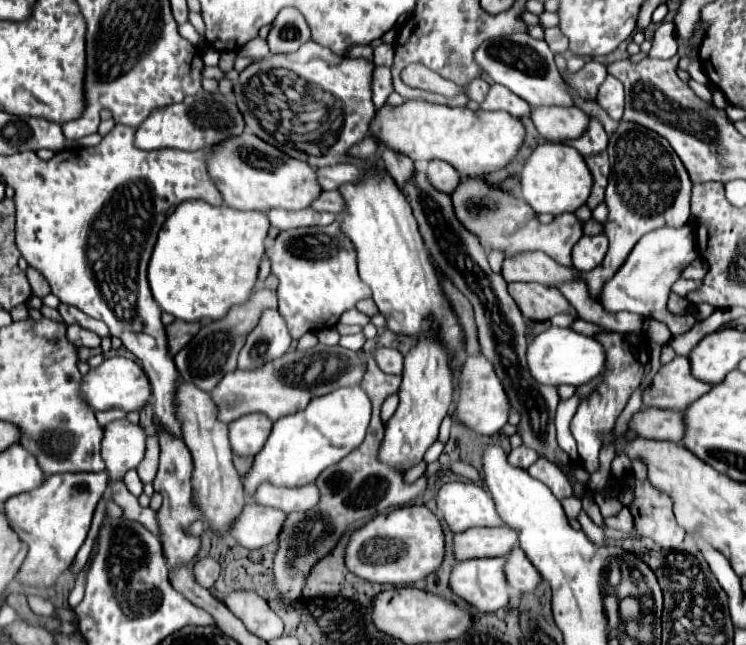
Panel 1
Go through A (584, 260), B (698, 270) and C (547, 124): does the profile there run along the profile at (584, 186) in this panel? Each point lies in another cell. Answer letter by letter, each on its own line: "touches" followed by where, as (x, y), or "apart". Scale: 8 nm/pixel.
A: apart
B: apart
C: touches (556, 141)

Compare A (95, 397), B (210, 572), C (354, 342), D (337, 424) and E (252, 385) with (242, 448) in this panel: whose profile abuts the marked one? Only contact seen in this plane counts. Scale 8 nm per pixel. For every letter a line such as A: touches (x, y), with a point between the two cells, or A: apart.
A: apart
B: apart
C: apart
D: touches (265, 441)
E: touches (253, 412)

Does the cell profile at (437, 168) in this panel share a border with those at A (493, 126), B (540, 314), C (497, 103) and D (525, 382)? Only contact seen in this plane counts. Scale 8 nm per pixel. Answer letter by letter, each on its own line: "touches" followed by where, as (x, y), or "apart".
A: touches (447, 164)
B: apart
C: apart
D: touches (432, 186)

